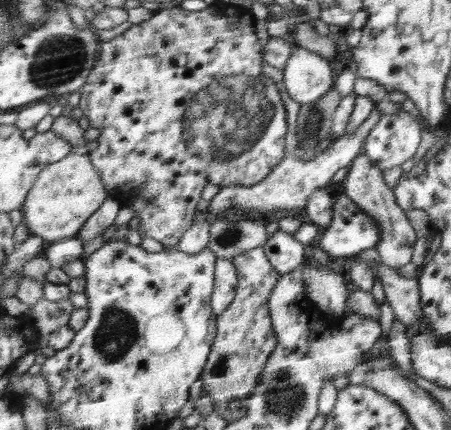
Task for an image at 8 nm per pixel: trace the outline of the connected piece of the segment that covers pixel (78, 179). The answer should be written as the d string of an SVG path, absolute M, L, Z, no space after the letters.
M76 152L62 162L46 168L31 189L22 211L24 222L32 235L42 237L50 243L74 238L81 234L89 219L97 213L110 197L105 179L94 165L90 153Z

